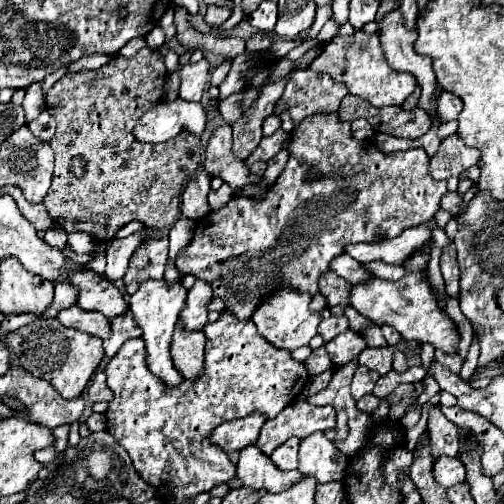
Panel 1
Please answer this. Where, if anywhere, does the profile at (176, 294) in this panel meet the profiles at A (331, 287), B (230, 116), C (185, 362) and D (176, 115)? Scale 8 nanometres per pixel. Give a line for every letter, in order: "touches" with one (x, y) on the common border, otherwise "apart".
A: apart
B: apart
C: touches (171, 356)
D: apart

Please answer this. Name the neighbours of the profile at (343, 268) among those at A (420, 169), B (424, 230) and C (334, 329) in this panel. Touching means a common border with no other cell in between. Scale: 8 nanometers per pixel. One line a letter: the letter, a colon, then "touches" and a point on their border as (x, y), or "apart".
A: touches (335, 258)
B: touches (355, 259)
C: apart

